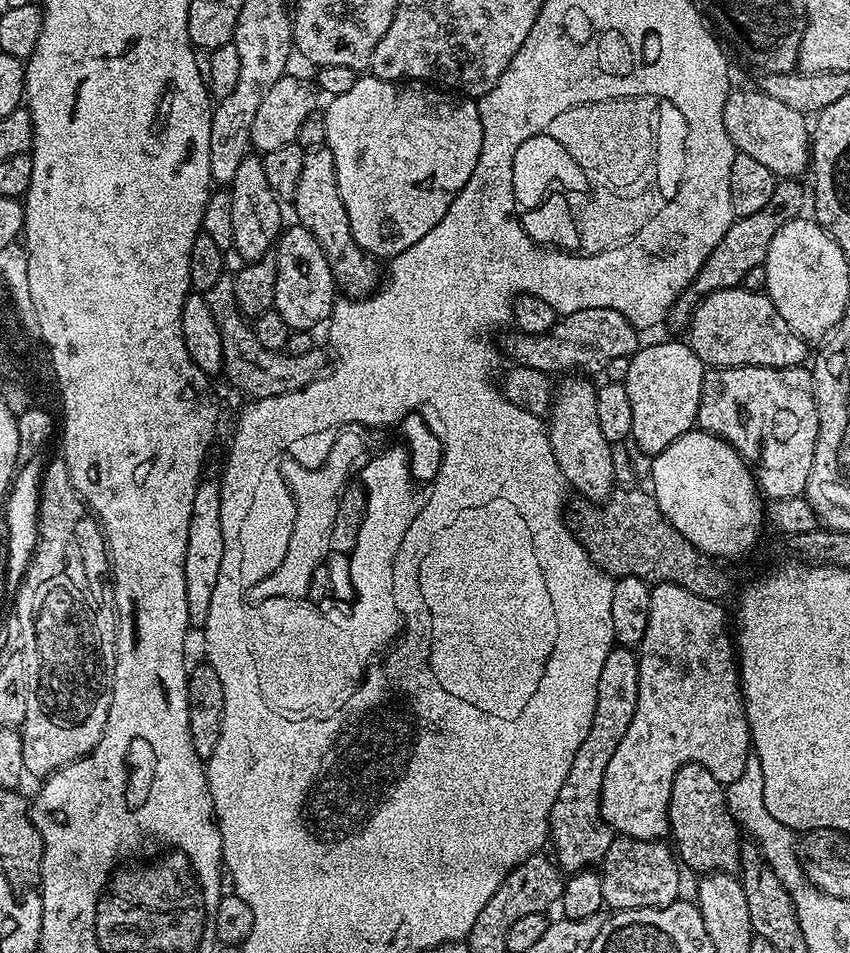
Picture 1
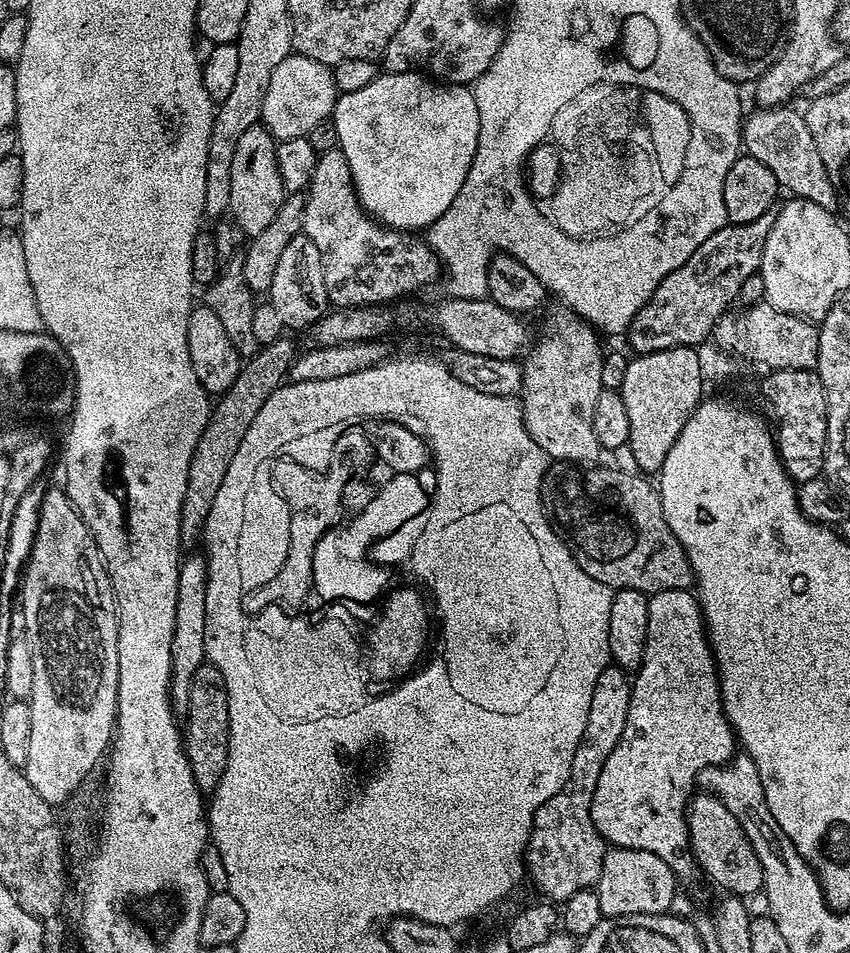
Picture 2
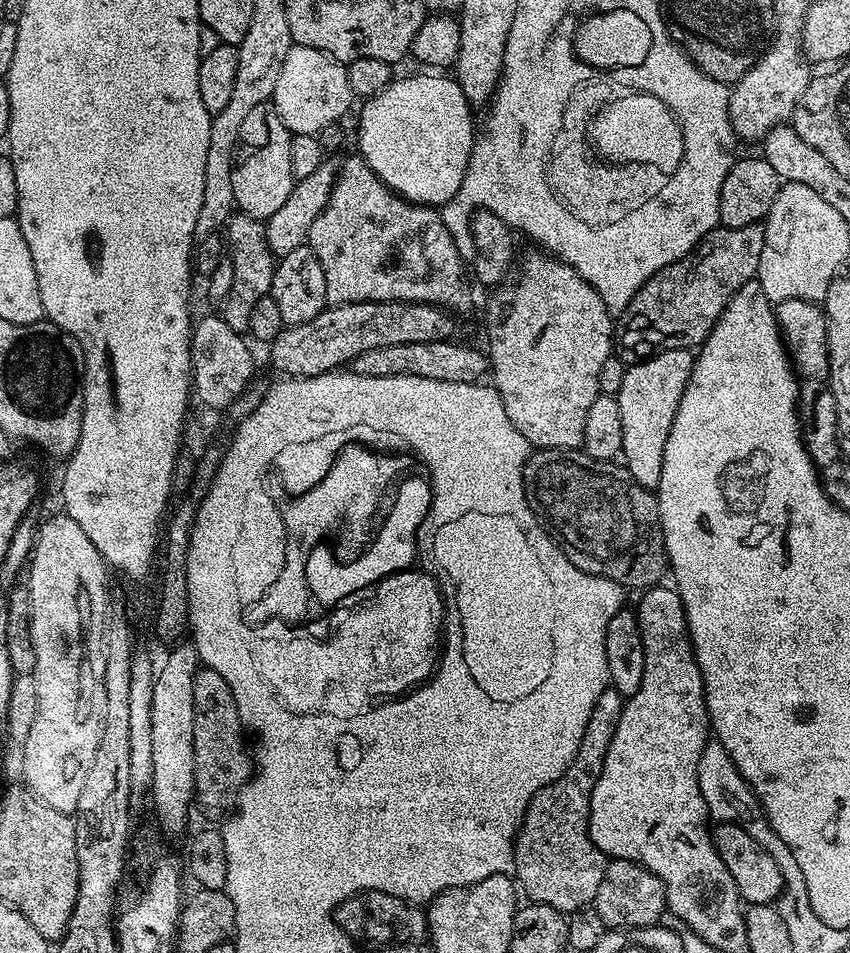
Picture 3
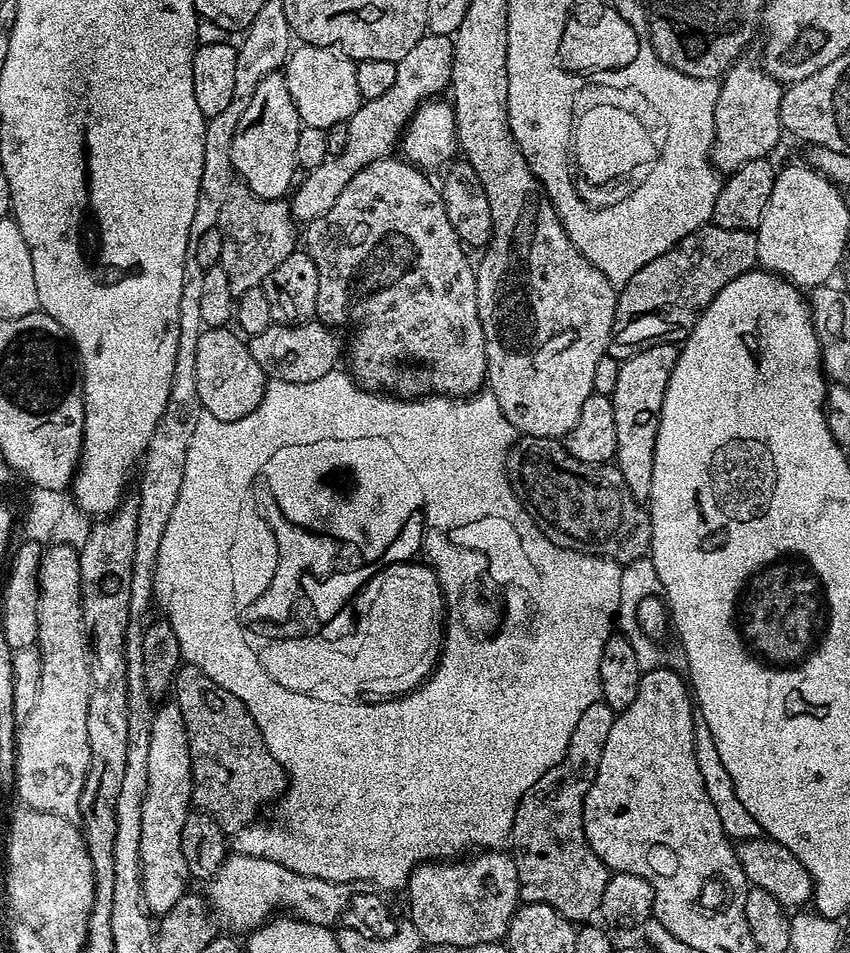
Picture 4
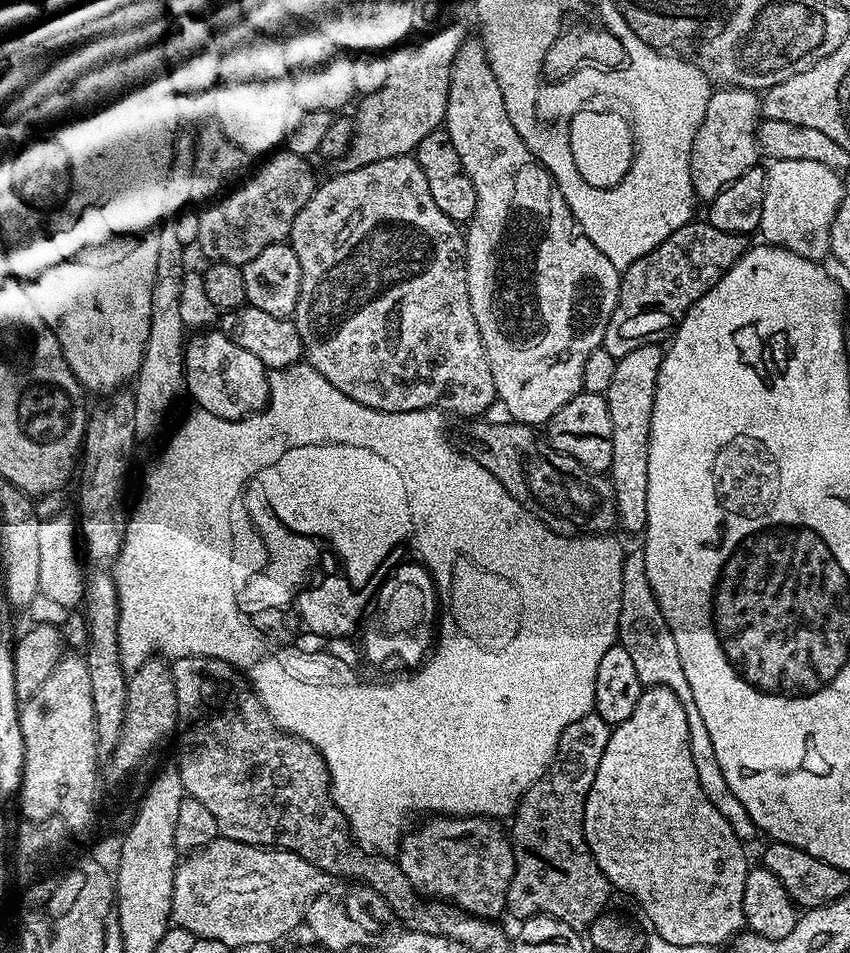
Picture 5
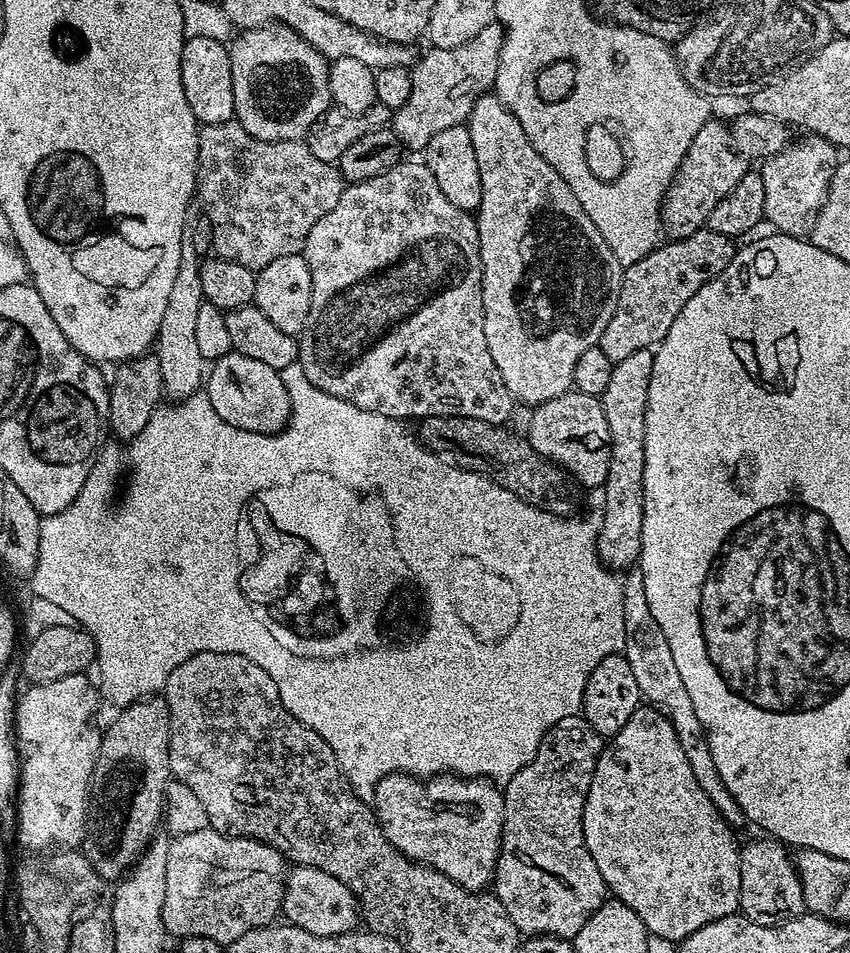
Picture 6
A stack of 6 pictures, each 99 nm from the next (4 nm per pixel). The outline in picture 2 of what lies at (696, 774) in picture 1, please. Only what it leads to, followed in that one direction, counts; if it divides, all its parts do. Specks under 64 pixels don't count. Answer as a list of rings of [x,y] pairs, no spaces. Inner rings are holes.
[[[705,791],[689,799],[686,815],[690,855],[698,868],[729,896],[749,898],[755,892],[757,895],[762,888],[758,854],[754,854],[754,846],[750,846],[742,826],[738,826],[738,818],[734,818],[718,798]]]

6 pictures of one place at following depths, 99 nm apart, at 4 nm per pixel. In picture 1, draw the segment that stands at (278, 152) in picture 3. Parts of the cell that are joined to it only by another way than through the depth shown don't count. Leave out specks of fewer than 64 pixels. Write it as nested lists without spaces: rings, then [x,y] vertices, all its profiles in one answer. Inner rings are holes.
[[[249,154],[244,157],[242,166],[238,166],[230,185],[232,193],[232,225],[234,238],[232,248],[241,256],[241,261],[261,260],[273,251],[282,231],[280,208],[282,202],[270,190],[266,182],[266,170],[262,170],[262,159],[259,155]]]

